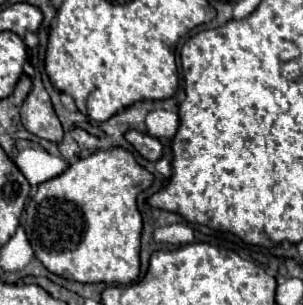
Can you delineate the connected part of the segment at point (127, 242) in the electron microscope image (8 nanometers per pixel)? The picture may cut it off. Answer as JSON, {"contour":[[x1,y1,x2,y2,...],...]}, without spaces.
{"contour":[[114,147,108,151,94,151,88,157,74,161,62,175,42,183,26,207,24,231,34,249,36,259,54,275,80,283,132,283,140,275,140,233,142,217,136,207,136,195,152,183,152,175,142,169,132,153]]}

